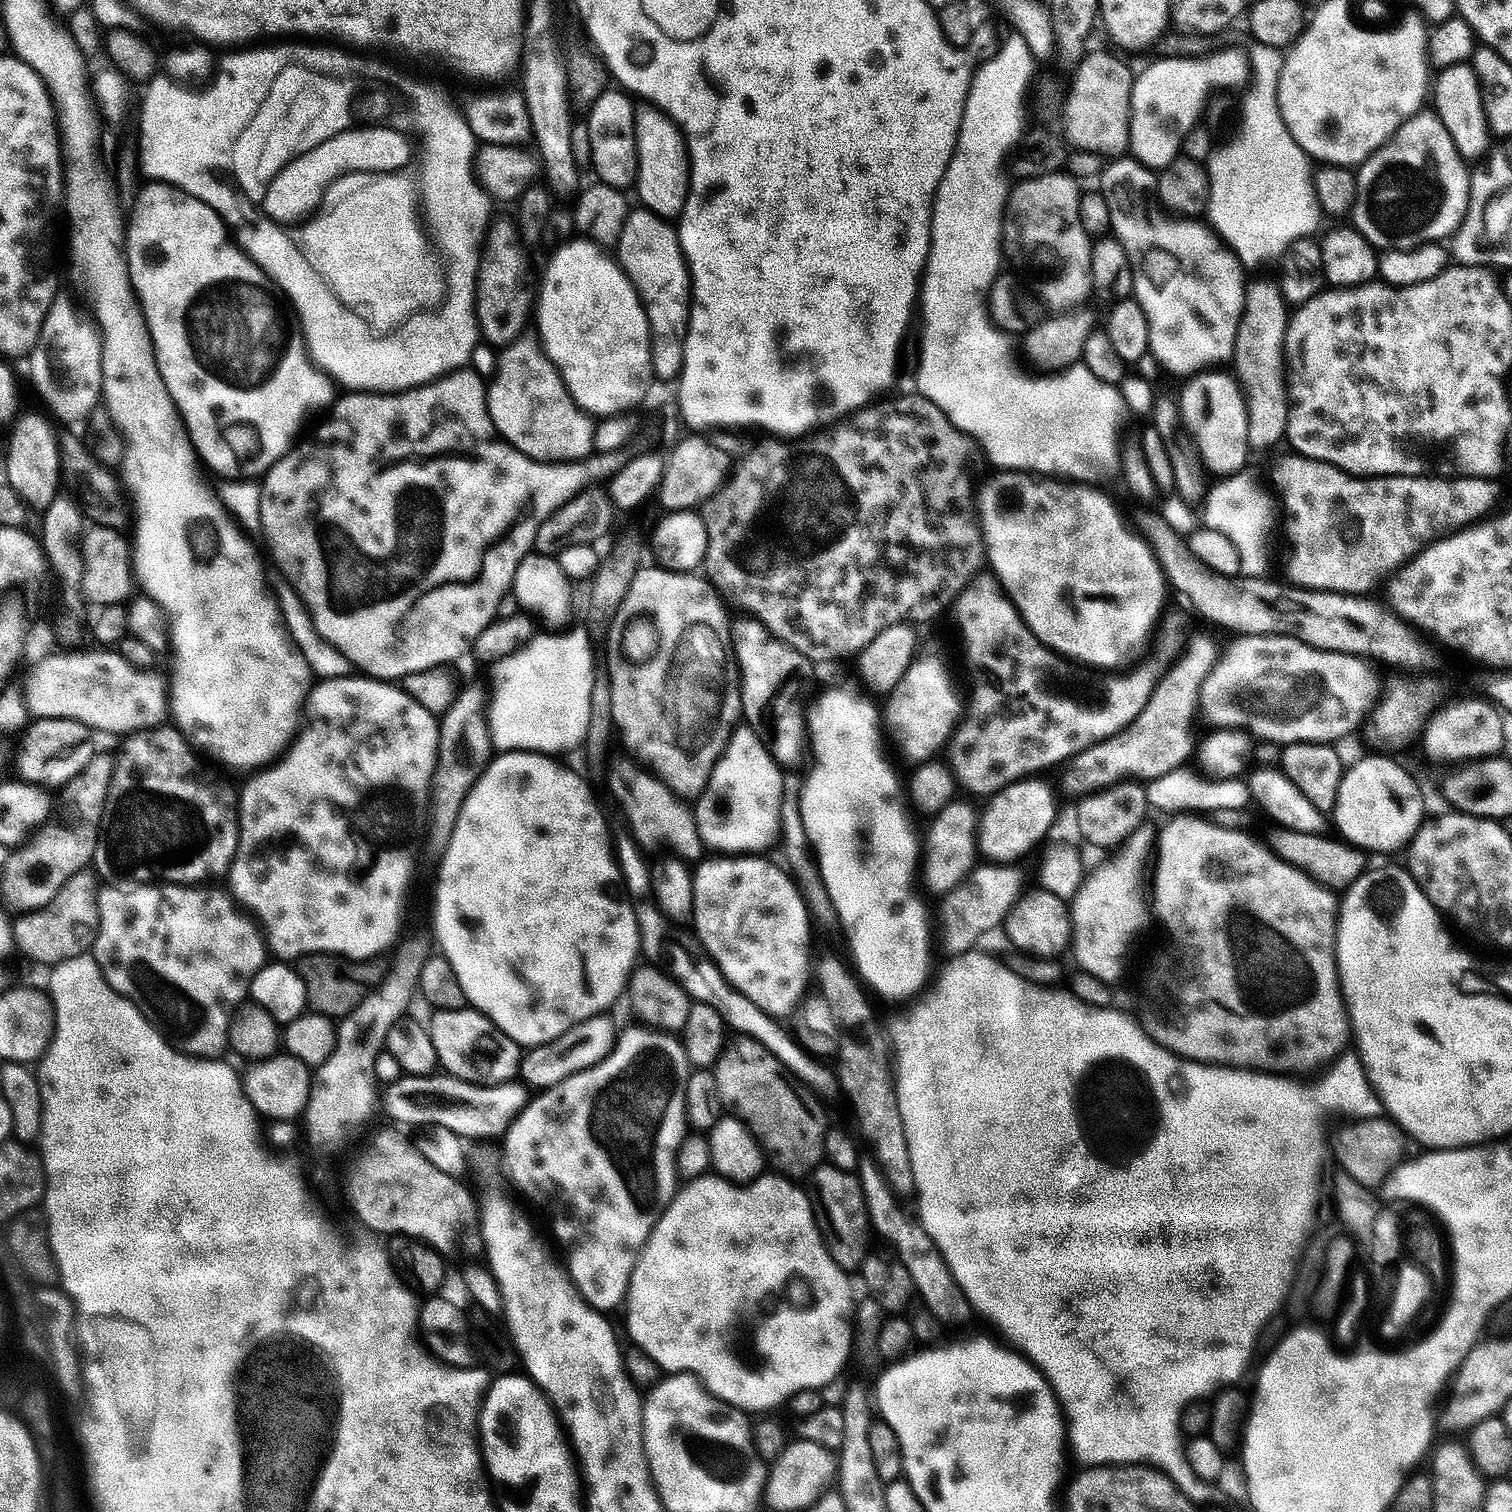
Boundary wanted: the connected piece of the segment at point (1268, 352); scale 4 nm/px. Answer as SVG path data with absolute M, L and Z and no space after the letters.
M1256 280L1247 285L1244 293L1244 313L1238 322L1234 350L1230 361L1236 383L1244 394L1246 406L1246 434L1249 449L1272 448L1285 439L1288 430L1288 389L1284 335L1288 329L1289 305L1280 293L1280 285L1273 280Z

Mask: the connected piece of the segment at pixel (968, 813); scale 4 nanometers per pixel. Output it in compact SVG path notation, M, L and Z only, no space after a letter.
M953 802L931 817L932 825L922 836L922 878L932 892L943 894L954 886L964 883L978 860L976 829L978 827L977 809L968 804Z

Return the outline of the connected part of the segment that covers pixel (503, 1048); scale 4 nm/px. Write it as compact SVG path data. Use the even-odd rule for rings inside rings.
M471 1006L458 1010L436 1010L426 1020L430 1042L434 1042L439 1067L449 1076L471 1084L506 1084L517 1079L521 1045L499 1028L488 1016Z

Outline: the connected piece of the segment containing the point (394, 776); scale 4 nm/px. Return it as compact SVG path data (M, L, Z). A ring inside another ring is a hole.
M353 674L351 676L329 676L321 679L319 682L313 683L312 690L308 694L306 701L307 715L316 716L312 721L307 721L295 742L287 749L287 752L273 765L265 767L263 770L257 771L241 787L238 792L238 811L240 814L240 833L238 834L238 846L236 848L236 857L232 859L232 866L226 873L227 887L230 889L231 895L234 897L237 905L245 913L250 914L251 919L255 920L263 937L267 951L272 952L277 961L280 962L296 962L302 956L309 956L312 952L326 952L334 956L347 956L349 960L370 960L379 957L380 952L387 953L389 949L397 943L398 937L401 935L400 923L404 920L404 899L408 896L408 887L412 884L412 871L416 868L416 847L422 844L422 837L426 832L426 821L428 818L428 806L432 794L432 775L436 769L436 759L438 758L438 738L440 737L439 719L430 710L426 710L426 706L418 706L418 702L414 702L414 698L410 698L410 694L404 692L403 687L397 686L395 683L387 680L378 680L363 674Z

